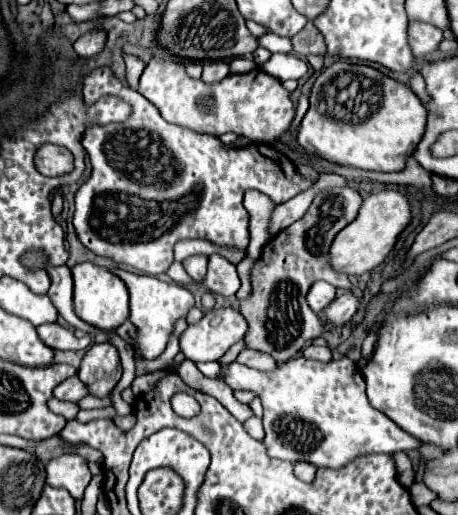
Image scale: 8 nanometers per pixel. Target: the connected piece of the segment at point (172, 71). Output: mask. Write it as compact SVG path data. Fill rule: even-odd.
M153 56L141 74L139 92L161 112L167 122L211 136L235 132L251 142L271 144L289 130L295 116L291 92L287 92L277 78L259 68L247 74L229 74L221 82L205 84L203 80L189 78L181 60L161 60Z

